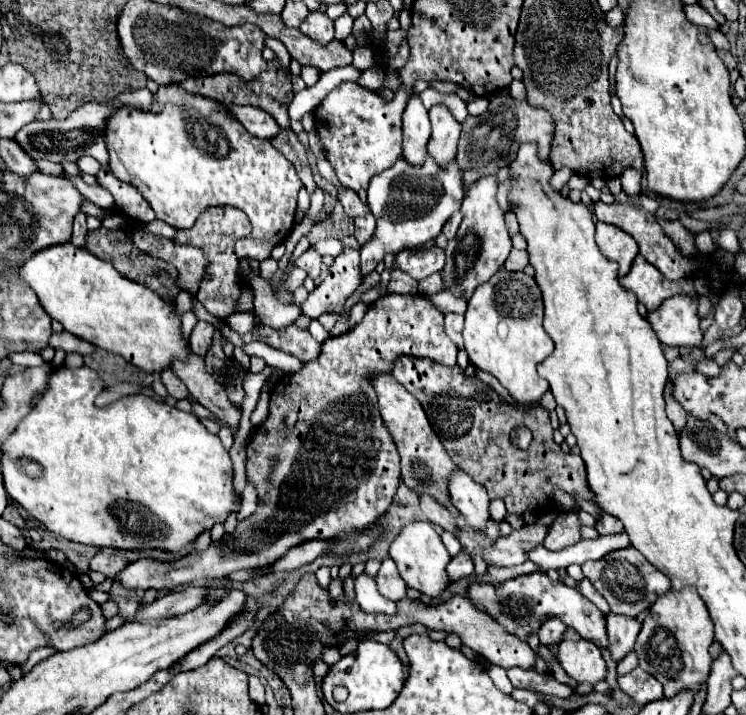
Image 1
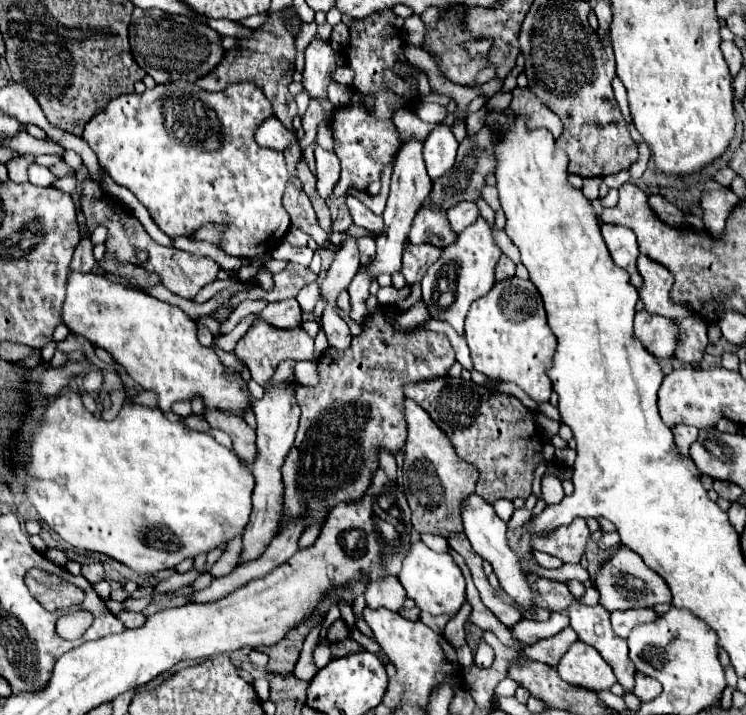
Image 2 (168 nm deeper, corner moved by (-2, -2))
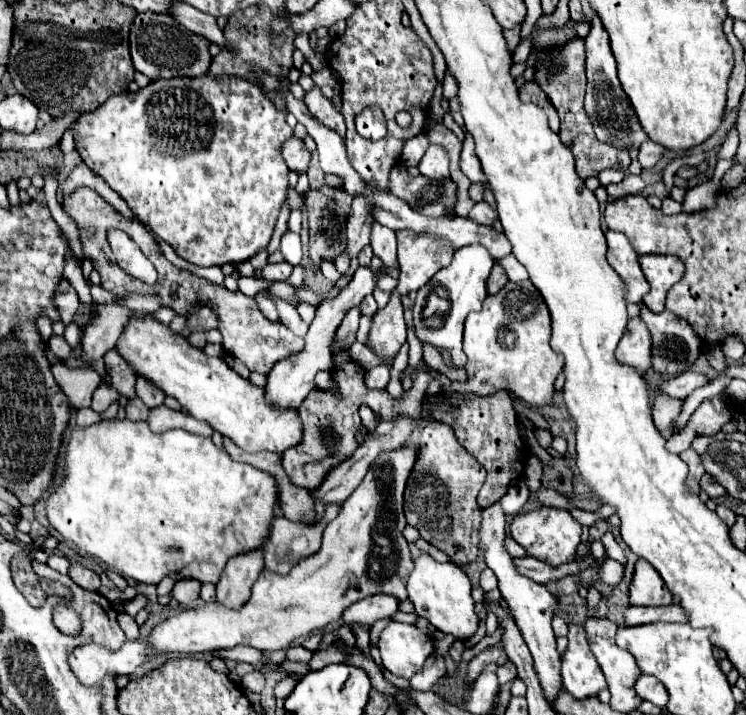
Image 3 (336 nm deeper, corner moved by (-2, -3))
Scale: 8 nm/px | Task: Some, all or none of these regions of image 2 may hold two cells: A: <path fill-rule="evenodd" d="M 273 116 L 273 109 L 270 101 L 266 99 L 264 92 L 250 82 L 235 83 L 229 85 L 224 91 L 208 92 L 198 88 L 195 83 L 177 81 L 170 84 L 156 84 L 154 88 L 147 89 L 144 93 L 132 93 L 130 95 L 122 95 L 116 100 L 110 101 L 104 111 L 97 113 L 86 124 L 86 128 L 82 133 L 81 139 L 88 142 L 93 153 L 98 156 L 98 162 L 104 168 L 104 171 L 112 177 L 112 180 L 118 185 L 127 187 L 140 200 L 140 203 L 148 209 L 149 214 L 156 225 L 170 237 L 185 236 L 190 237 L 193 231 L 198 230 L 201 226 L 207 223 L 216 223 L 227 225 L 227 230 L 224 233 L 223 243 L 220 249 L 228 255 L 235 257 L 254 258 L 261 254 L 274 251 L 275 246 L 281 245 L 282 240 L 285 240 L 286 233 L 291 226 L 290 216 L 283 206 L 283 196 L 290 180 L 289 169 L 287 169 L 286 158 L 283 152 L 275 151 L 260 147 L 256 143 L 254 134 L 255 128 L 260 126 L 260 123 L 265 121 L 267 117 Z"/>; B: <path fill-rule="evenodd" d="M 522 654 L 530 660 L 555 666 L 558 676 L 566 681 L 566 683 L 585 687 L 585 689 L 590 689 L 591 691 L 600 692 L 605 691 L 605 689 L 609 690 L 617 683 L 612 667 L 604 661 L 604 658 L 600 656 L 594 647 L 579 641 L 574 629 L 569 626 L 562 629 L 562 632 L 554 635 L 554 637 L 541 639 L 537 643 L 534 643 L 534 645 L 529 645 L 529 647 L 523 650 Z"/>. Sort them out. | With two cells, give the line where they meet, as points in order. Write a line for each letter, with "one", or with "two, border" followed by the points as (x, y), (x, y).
A: one
B: two, border (577, 640), (563, 653), (559, 661), (554, 665)

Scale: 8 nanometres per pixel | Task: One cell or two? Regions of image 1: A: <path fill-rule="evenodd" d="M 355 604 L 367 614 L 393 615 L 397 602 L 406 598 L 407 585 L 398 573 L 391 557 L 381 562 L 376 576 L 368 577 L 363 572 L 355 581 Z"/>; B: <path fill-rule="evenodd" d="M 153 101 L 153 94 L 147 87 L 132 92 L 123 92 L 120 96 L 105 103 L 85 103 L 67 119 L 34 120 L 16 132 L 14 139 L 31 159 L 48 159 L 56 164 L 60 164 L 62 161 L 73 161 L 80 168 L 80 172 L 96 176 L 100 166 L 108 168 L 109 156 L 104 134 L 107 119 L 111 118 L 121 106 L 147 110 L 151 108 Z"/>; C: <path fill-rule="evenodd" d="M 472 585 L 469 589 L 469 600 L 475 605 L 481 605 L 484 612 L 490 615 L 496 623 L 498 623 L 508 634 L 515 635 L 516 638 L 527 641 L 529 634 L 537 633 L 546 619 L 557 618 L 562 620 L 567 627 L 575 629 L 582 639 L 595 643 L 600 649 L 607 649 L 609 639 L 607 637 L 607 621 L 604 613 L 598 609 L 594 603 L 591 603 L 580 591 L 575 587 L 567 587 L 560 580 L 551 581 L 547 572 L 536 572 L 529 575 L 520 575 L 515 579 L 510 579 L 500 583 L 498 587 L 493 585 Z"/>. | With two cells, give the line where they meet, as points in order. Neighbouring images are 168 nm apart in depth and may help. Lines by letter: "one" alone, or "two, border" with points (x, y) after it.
A: two, border (375, 576), (374, 582), (377, 590), (386, 598), (396, 602)
B: two, border (74, 161), (85, 155), (90, 155), (100, 165)
C: one

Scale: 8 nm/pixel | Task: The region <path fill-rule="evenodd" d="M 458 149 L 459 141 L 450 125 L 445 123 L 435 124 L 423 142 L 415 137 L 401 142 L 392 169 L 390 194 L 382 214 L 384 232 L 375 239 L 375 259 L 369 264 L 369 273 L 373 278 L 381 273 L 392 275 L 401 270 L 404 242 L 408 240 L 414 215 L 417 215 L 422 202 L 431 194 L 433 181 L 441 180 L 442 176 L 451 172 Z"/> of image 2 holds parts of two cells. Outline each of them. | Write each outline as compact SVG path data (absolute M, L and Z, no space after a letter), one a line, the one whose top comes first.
M439 123L423 141L423 157L430 180L441 180L442 176L451 172L459 149L459 141L450 125Z
M415 137L405 139L397 151L391 175L390 194L387 198L386 208L382 214L384 232L375 239L375 259L369 264L369 273L376 278L381 273L392 275L402 268L404 242L412 227L414 215L422 208L422 202L431 194L433 180L430 180L423 157L424 143Z

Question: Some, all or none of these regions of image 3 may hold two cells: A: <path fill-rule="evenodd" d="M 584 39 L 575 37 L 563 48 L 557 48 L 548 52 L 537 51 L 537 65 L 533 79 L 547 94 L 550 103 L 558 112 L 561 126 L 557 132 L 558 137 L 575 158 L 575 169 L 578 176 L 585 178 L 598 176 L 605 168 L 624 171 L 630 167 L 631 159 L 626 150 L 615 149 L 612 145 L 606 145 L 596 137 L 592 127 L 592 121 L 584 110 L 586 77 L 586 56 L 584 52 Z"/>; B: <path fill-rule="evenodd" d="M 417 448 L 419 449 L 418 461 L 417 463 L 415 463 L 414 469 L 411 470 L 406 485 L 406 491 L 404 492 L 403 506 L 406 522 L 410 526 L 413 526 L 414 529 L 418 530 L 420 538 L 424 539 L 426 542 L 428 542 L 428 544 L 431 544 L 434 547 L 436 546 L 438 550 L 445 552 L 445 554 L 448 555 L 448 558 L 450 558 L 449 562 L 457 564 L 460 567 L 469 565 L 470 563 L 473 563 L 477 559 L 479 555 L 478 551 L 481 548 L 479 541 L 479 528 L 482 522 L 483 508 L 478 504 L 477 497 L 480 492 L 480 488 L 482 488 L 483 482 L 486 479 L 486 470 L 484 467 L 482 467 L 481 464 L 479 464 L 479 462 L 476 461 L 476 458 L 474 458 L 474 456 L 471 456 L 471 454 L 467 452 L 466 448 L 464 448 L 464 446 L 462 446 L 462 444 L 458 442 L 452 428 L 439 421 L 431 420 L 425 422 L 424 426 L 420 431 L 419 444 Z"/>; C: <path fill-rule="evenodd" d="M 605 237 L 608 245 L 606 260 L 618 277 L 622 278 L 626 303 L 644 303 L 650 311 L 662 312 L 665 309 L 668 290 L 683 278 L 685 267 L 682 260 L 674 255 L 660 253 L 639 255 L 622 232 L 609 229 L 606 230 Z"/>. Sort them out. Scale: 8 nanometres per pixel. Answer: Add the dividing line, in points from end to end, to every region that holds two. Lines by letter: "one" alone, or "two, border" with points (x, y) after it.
A: one
B: one
C: two, border (639, 255), (638, 262), (641, 272), (647, 279), (650, 287), (641, 299), (642, 302)

